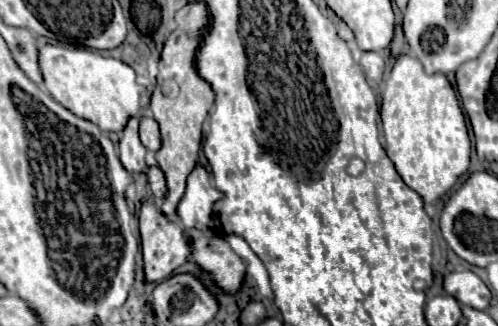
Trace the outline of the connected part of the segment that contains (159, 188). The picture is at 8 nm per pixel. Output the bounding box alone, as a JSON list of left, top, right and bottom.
[148,167,168,199]

